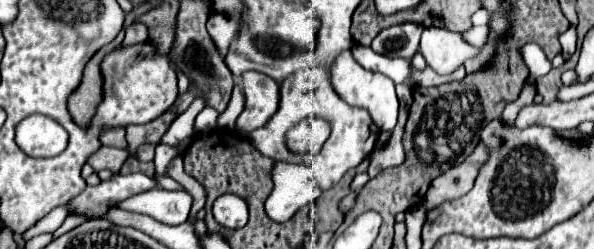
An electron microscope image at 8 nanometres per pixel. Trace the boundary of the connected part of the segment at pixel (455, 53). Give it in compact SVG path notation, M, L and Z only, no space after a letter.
M424 28L420 38L422 54L428 66L436 74L450 74L464 64L466 58L474 56L478 48L466 44L458 32L444 28Z

